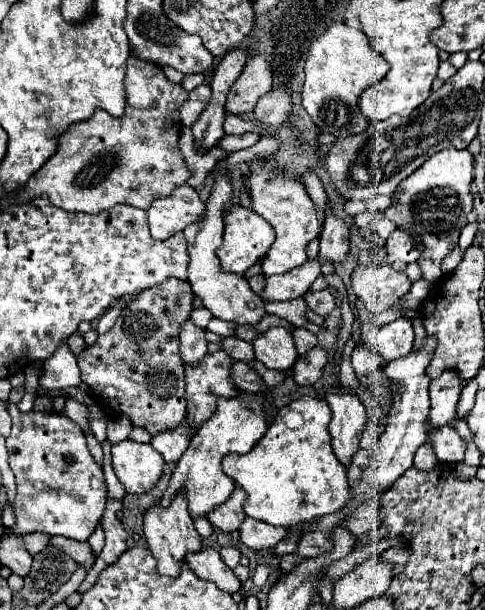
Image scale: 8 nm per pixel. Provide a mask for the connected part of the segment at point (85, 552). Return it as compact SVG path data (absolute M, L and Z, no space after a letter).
M53 536L51 538L51 544L61 548L63 552L71 554L85 570L91 570L95 558L91 554L91 546L89 542L77 542L77 540L69 540L69 538L61 538L61 536Z

